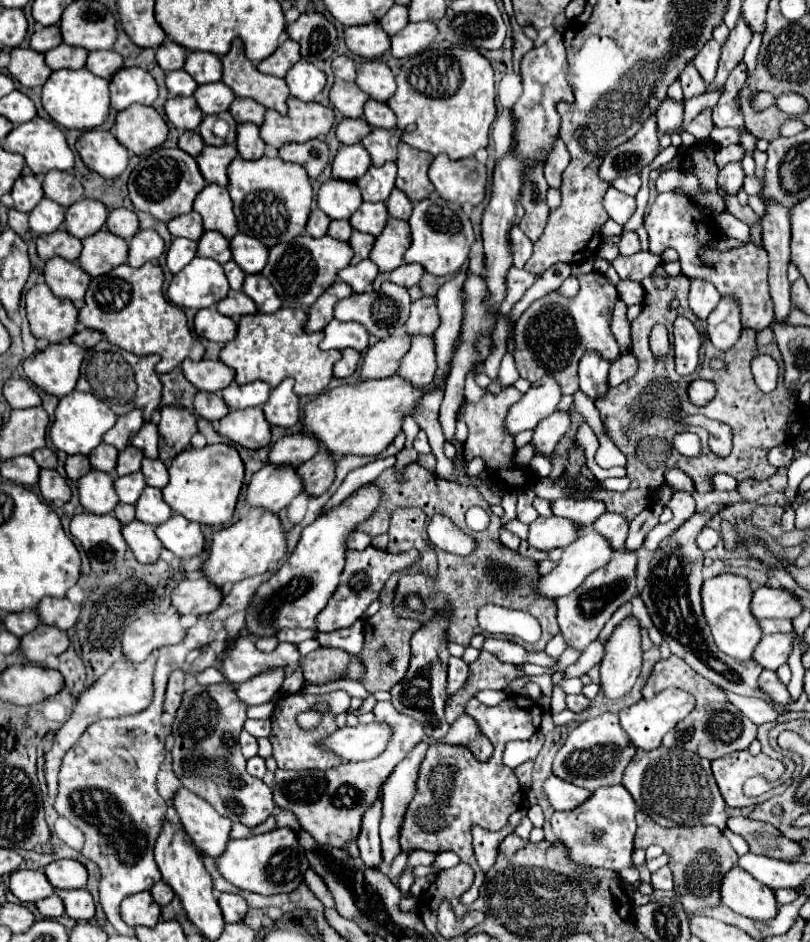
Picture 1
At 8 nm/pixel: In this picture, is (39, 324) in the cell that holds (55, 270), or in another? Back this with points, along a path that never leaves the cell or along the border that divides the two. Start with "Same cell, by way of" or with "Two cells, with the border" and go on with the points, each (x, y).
Two cells, with the border (44, 282), (48, 284), (50, 290), (52, 290), (52, 292), (56, 296), (58, 296), (58, 298), (67, 298), (70, 299), (72, 302)

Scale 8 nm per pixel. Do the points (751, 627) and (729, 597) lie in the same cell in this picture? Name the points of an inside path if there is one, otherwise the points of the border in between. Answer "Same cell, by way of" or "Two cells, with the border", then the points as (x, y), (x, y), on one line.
Same cell, by way of (736, 602)

